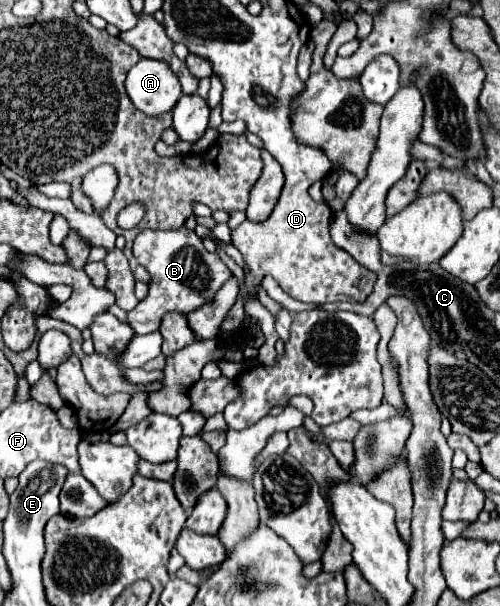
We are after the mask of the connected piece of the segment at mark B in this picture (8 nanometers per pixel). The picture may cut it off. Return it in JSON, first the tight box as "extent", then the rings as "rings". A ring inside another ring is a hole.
{"extent":[128,227,232,335],"rings":[[[180,227],[176,231],[144,229],[136,235],[132,251],[136,261],[152,277],[148,283],[146,299],[140,301],[128,313],[128,323],[138,335],[158,331],[160,319],[166,311],[178,309],[182,313],[190,313],[200,305],[208,303],[214,293],[222,287],[222,283],[232,275],[232,271],[222,263],[218,253],[208,253],[202,245],[202,239],[186,227]]]}

